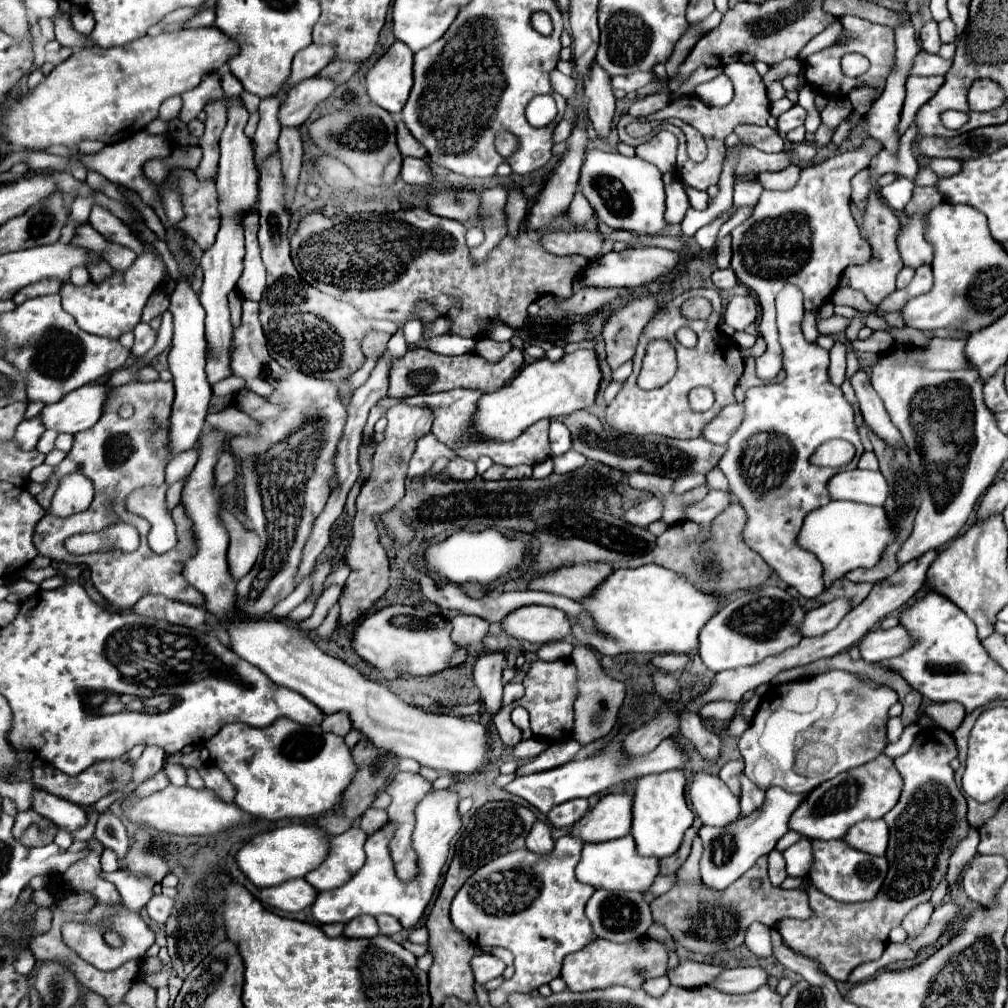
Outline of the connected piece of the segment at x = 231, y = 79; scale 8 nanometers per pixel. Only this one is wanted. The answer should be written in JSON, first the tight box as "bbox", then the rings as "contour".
{"bbox":[223,72,243,96],"contour":[[[225,72],[223,74],[223,90],[227,96],[241,96],[243,84],[231,72]]]}

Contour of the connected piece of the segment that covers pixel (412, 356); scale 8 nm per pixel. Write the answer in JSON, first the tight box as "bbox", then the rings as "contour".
{"bbox":[389,348,523,398],"contour":[[[415,348],[407,350],[405,356],[399,360],[395,358],[391,362],[389,370],[389,396],[395,398],[405,398],[413,394],[433,394],[433,392],[443,392],[443,390],[453,390],[453,388],[475,388],[481,392],[495,392],[501,386],[505,386],[517,370],[523,366],[523,352],[513,348],[501,362],[491,364],[485,358],[477,354],[461,354],[461,356],[443,356],[437,352],[431,352],[427,348]]]}

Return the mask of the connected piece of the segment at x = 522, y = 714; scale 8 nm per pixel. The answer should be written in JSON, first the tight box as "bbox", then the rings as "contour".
{"bbox":[513,708,533,740],"contour":[[[515,708],[513,712],[513,722],[521,728],[521,732],[523,732],[523,740],[529,740],[529,738],[533,738],[533,732],[531,732],[531,728],[529,728],[529,714],[527,714],[527,710],[525,708]]]}

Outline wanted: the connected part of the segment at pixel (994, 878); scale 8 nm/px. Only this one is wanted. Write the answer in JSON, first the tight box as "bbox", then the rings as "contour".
{"bbox":[963,856,1005,906],"contour":[[[979,856],[963,872],[963,888],[969,898],[983,906],[995,906],[995,894],[1005,884],[1005,858]]]}

